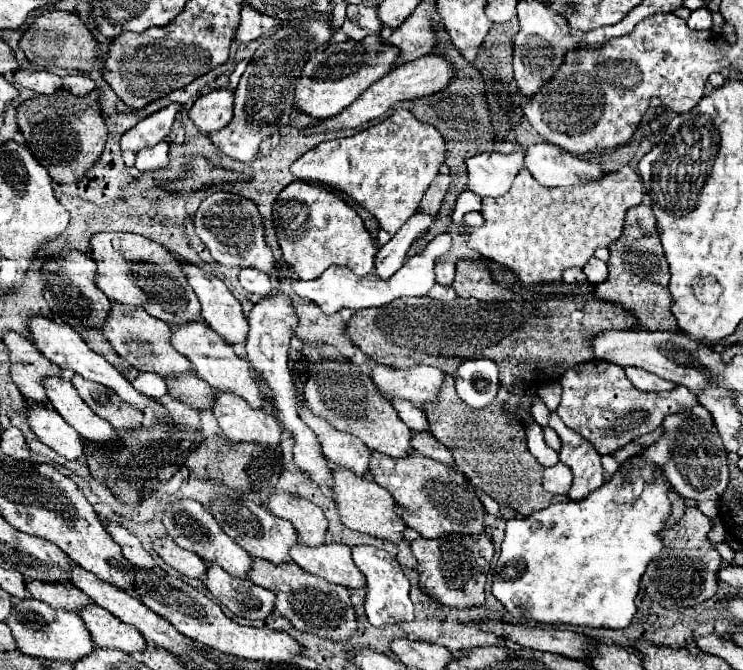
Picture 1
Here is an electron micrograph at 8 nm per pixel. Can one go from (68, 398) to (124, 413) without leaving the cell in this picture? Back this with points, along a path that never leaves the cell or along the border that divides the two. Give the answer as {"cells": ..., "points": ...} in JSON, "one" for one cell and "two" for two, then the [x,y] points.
{"cells":"two","points":[[71,381],[81,399],[84,399],[85,403],[99,417],[109,422],[116,430]]}

